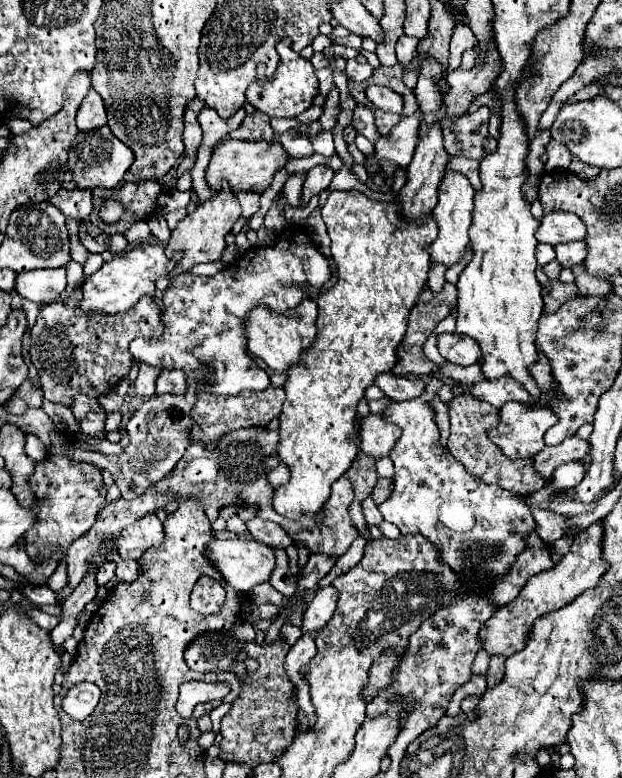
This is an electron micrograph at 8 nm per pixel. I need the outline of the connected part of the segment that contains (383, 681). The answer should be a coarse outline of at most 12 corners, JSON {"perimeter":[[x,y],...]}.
{"perimeter":[[392,651],[376,659],[364,699],[372,701],[382,687],[392,683],[392,669],[402,655]]}

